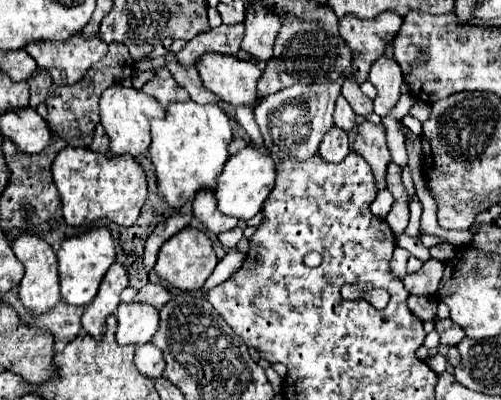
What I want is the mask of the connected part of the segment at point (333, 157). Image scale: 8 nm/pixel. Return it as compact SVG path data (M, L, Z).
M333 127L327 137L323 137L321 141L321 147L319 147L319 153L321 157L327 161L327 163L339 163L343 161L347 155L349 155L349 145L347 145L347 135Z

